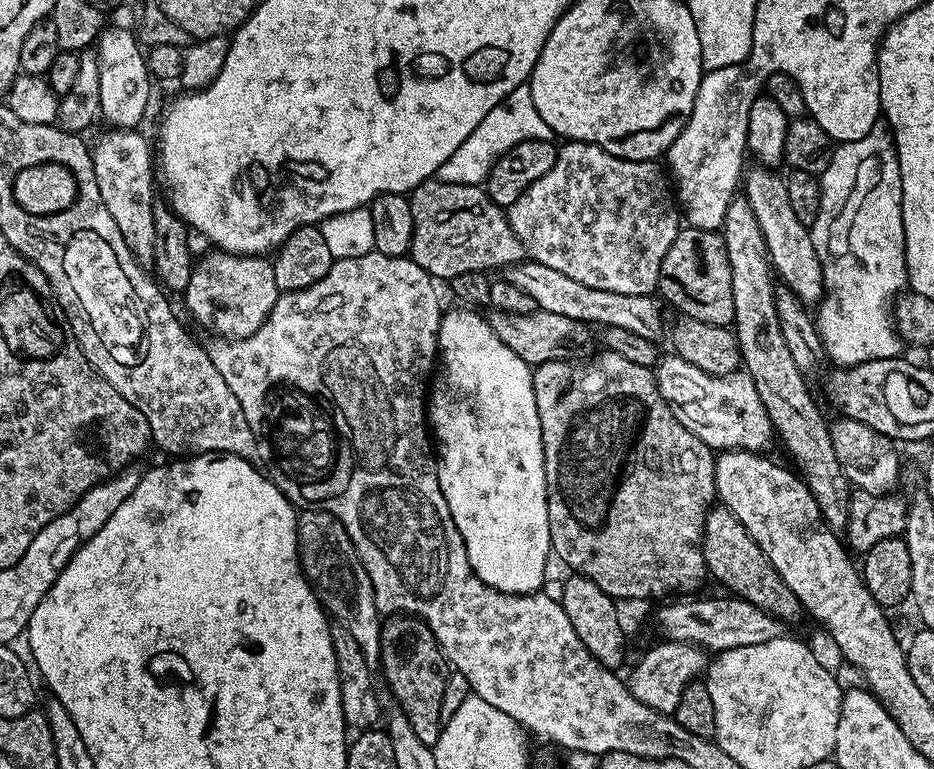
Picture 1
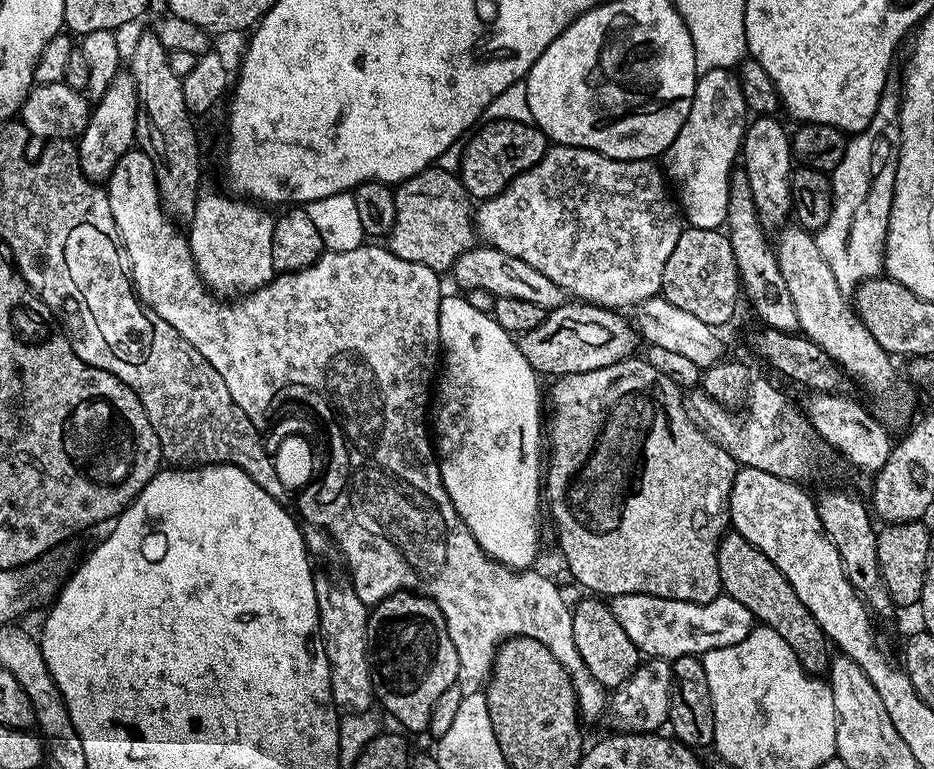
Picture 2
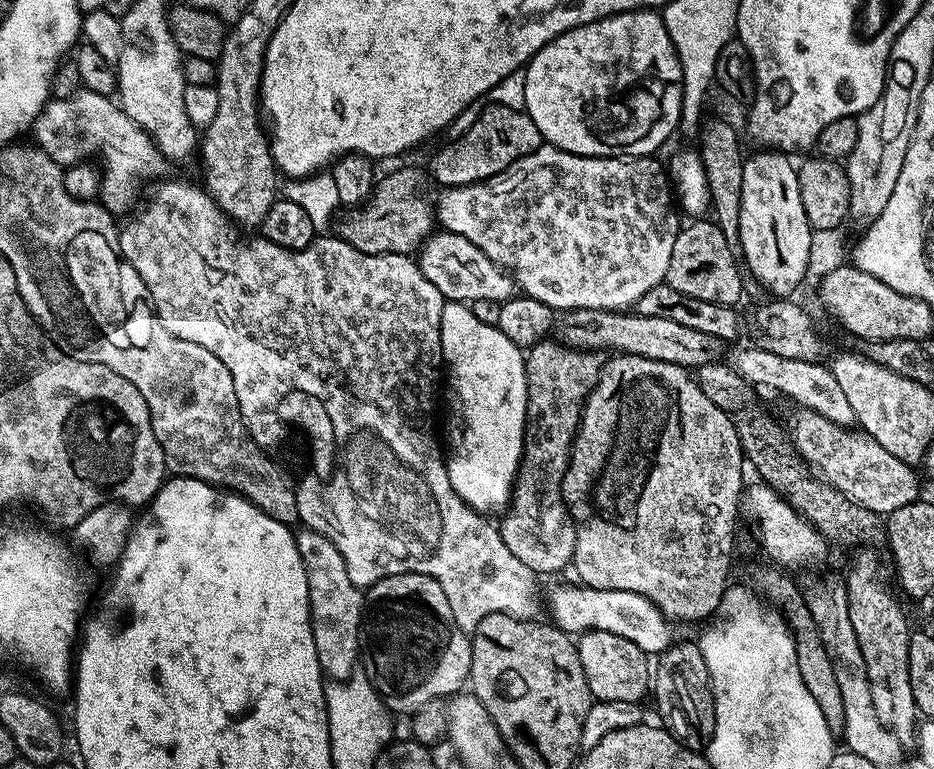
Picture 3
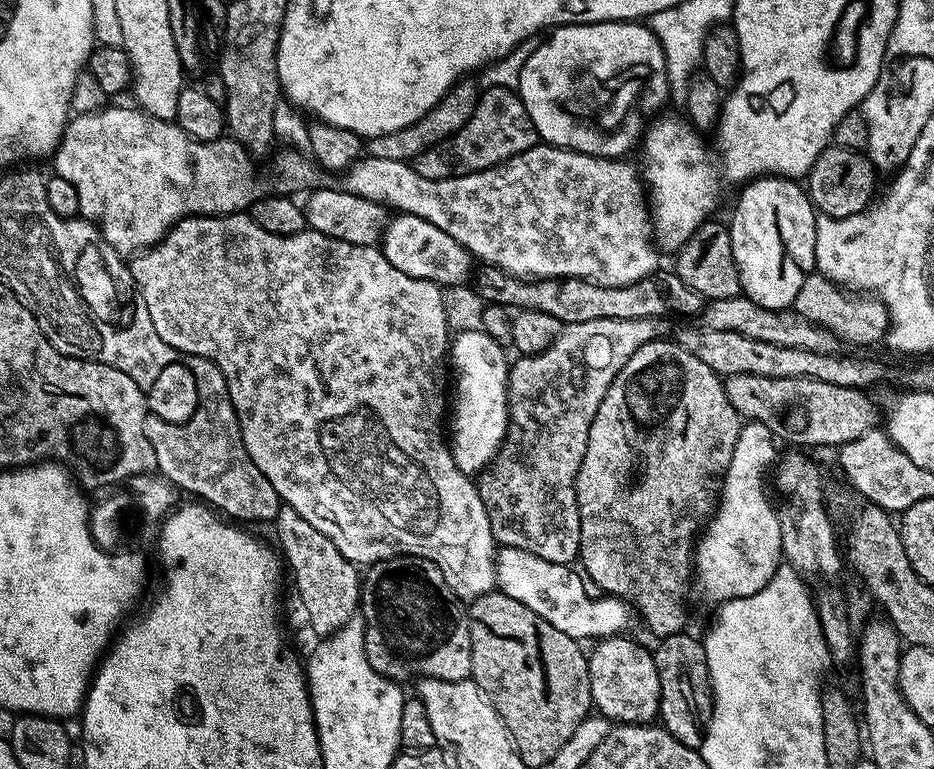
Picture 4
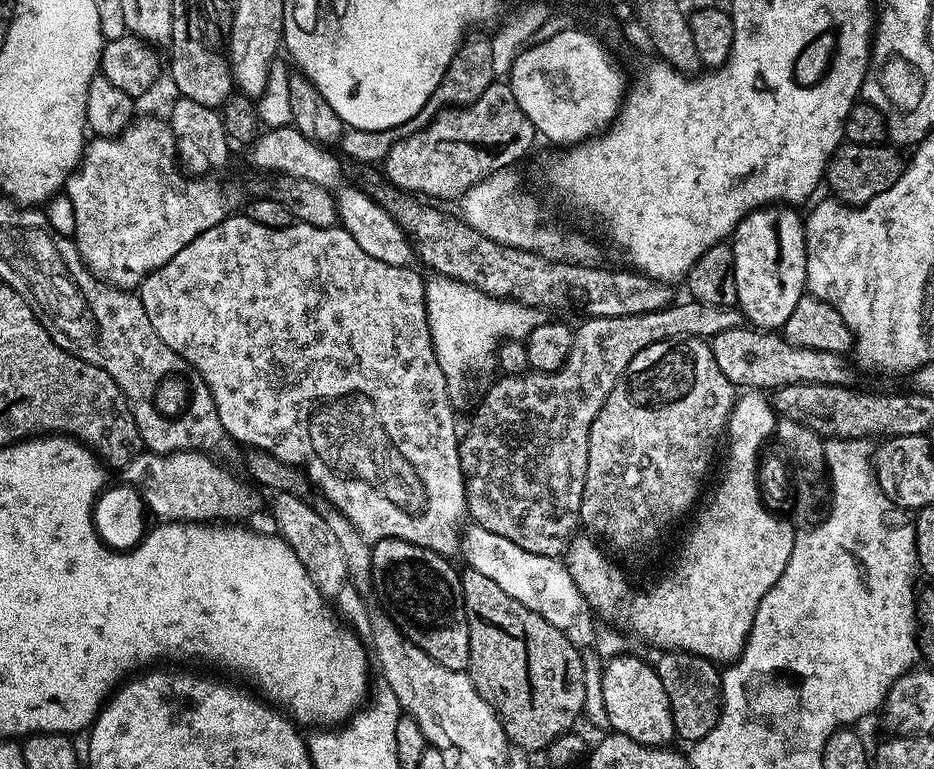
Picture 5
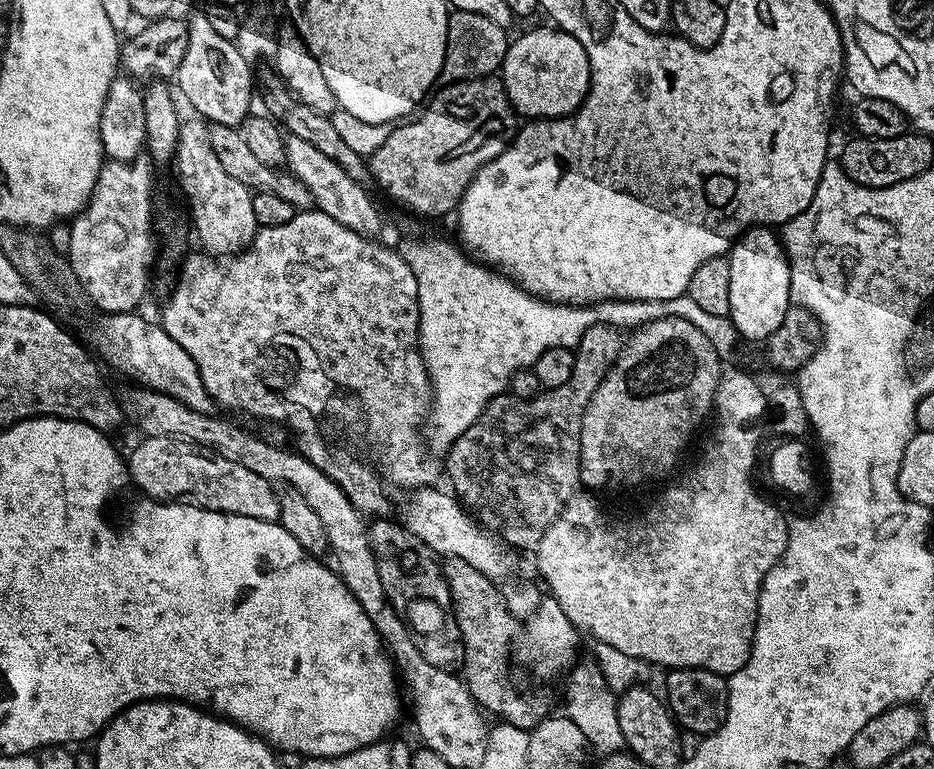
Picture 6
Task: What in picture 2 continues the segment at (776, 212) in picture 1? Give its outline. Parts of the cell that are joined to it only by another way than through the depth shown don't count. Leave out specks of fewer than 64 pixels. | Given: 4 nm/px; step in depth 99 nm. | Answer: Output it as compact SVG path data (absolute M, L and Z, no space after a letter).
M788 222L774 236L774 251L778 270L790 289L790 299L794 302L794 311L798 314L798 329L819 348L826 350L830 358L843 371L845 377L857 380L864 387L866 395L872 399L870 411L885 428L904 430L909 427L912 416L912 404L904 397L904 388L896 381L896 368L893 357L866 330L860 317L846 301L846 294L834 279L834 270L822 258L818 242L813 233L806 231L795 222Z

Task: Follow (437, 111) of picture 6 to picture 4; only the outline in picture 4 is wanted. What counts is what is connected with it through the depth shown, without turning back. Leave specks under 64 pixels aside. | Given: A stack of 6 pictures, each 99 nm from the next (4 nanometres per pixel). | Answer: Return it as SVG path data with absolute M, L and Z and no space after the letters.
M484 88L479 93L470 122L466 122L466 126L462 126L462 130L458 130L458 134L454 134L449 140L435 144L433 148L417 156L414 167L418 170L418 174L422 174L422 178L441 180L451 176L465 176L471 172L493 168L495 164L504 164L510 158L530 150L536 143L538 143L536 127L534 122L530 122L530 114L526 114L526 106L520 101L519 95L511 88Z

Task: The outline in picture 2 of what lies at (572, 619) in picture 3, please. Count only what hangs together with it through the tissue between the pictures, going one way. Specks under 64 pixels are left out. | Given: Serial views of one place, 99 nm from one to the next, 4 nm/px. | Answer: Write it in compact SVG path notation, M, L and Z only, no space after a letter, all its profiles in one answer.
M622 594L611 597L609 608L614 618L622 622L626 638L630 638L645 657L669 662L683 656L703 657L710 650L734 646L749 636L754 627L750 610L746 610L742 602L734 602L734 598L723 594L705 604L646 594Z

